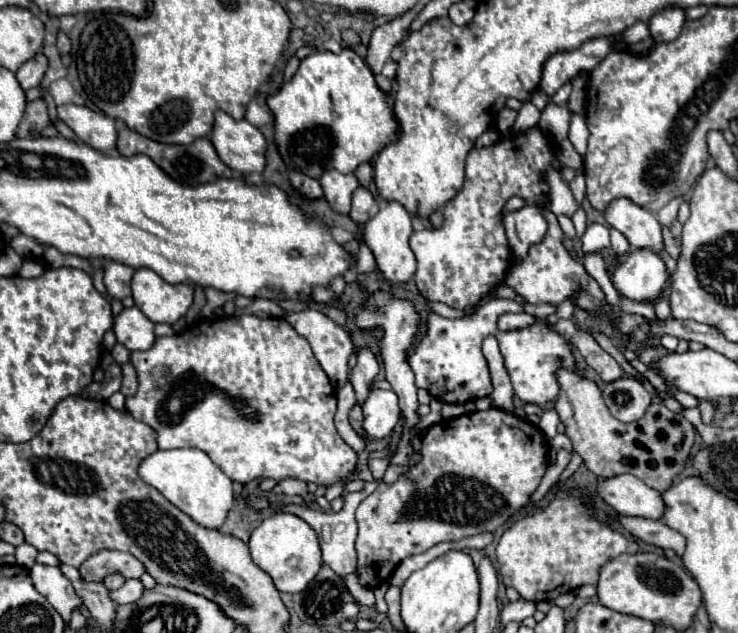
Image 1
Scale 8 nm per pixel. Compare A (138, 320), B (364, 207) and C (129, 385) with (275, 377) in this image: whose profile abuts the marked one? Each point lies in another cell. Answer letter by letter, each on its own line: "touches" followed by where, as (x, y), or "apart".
A: touches (145, 349)
B: apart
C: touches (136, 377)

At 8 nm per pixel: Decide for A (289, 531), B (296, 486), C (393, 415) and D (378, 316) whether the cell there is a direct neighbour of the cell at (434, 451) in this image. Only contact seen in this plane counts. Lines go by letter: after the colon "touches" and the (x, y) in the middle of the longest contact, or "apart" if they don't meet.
A: apart
B: apart
C: apart
D: touches (418, 462)

